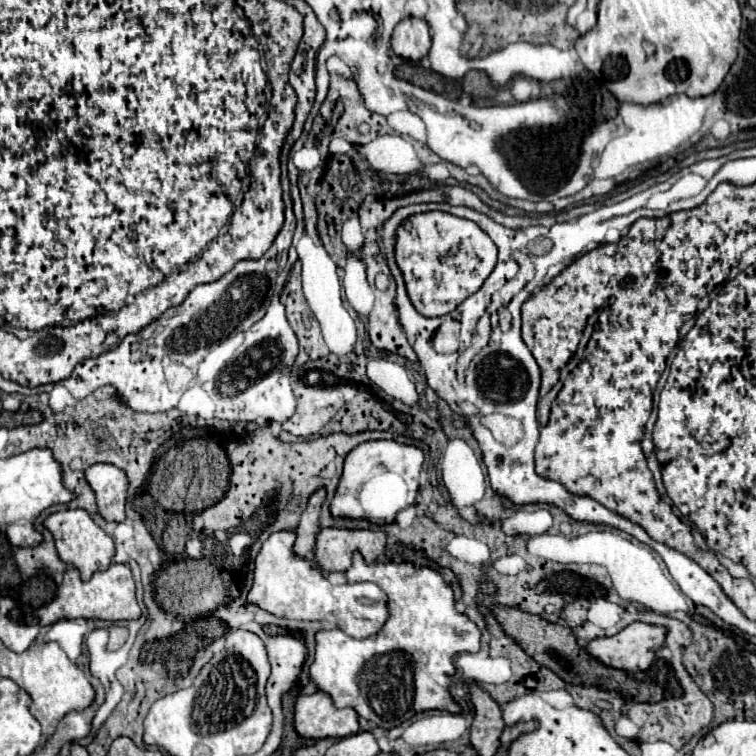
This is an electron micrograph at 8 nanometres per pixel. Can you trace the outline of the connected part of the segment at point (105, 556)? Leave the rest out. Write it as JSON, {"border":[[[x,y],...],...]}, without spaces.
{"border":[[[63,510],[63,512],[55,512],[49,518],[43,520],[43,526],[53,534],[55,540],[55,548],[59,558],[65,564],[75,566],[81,572],[81,580],[87,582],[93,572],[97,570],[107,570],[111,564],[111,558],[115,554],[115,546],[113,540],[89,518],[89,514],[85,510]]]}

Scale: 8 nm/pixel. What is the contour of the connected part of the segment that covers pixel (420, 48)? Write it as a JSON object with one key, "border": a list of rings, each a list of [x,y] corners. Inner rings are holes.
{"border":[[[405,18],[401,20],[391,38],[391,48],[397,56],[405,60],[421,60],[429,54],[431,48],[431,34],[429,24],[423,18]]]}

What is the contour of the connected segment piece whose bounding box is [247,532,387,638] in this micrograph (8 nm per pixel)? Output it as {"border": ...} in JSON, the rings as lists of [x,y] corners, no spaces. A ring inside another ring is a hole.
{"border":[[[275,532],[269,536],[261,552],[257,554],[255,582],[247,596],[247,602],[279,618],[333,622],[353,638],[367,638],[371,634],[377,634],[387,618],[385,592],[371,582],[331,586],[315,562],[301,560],[293,554],[293,542],[293,532]],[[357,598],[377,598],[377,604],[361,604]]]}

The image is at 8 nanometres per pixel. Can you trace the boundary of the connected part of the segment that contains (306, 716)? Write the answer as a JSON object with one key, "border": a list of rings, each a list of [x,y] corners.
{"border":[[[321,690],[311,696],[299,696],[295,702],[295,730],[301,738],[345,738],[357,734],[357,720],[355,710],[337,710]]]}

